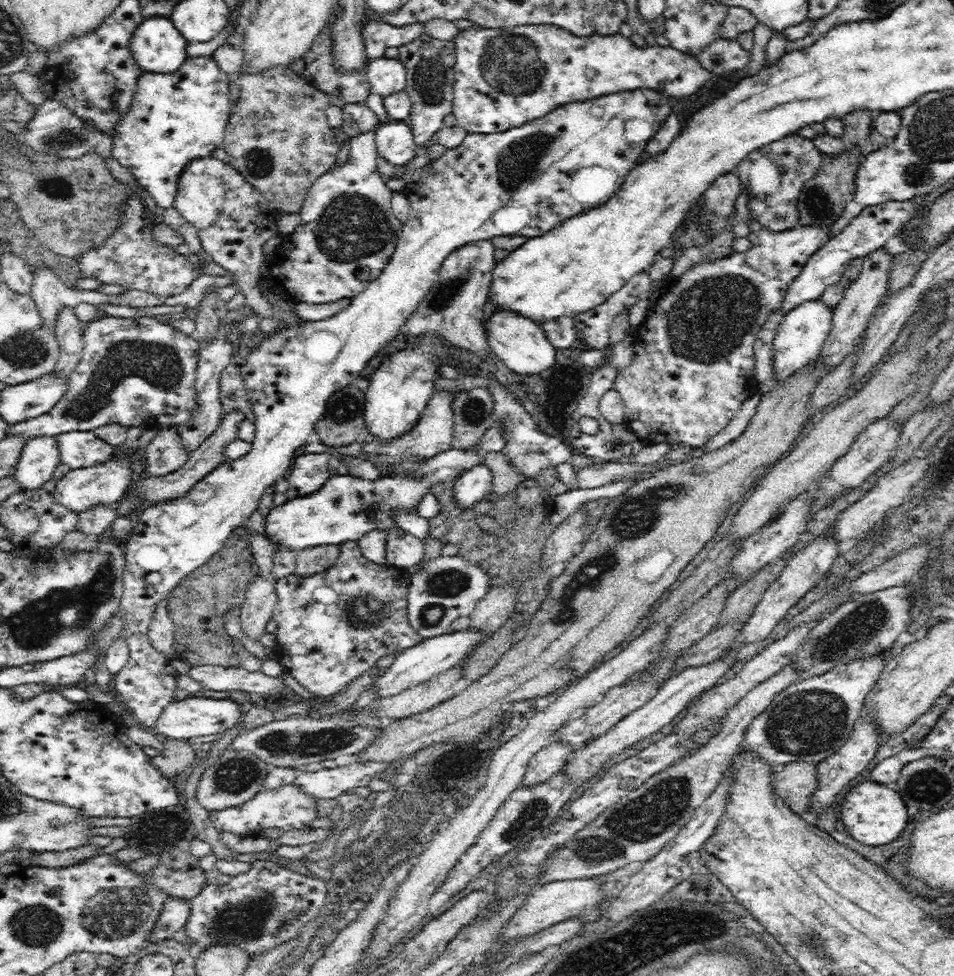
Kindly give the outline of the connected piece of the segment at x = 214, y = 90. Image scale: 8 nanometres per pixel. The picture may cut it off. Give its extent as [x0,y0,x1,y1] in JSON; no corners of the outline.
[111,56,232,206]

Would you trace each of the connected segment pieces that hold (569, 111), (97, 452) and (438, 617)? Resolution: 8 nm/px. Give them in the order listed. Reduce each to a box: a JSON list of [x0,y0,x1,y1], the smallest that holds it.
[[114,89,671,730],[54,431,115,468],[407,557,488,639]]

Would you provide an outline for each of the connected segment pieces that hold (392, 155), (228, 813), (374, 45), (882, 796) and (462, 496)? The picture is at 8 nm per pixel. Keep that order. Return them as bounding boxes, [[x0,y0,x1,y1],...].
[[374,122,421,167],[208,782,323,834],[365,20,423,58],[842,781,908,844],[455,463,495,504]]

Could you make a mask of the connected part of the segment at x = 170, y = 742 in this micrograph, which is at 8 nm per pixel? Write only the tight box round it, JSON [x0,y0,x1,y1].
[152,735,199,777]

